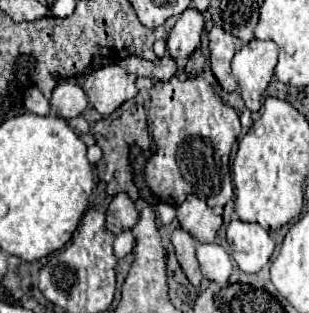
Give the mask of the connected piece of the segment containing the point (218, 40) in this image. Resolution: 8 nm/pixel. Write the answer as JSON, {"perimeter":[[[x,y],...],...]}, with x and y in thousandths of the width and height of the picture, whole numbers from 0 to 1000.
{"perimeter":[[[689,86],[676,99],[676,163],[683,163],[683,227],[696,233],[709,272],[728,284],[728,291],[761,291],[767,284],[767,265],[761,252],[748,246],[748,188],[754,176],[786,150],[786,137],[722,99],[715,86]]]}

